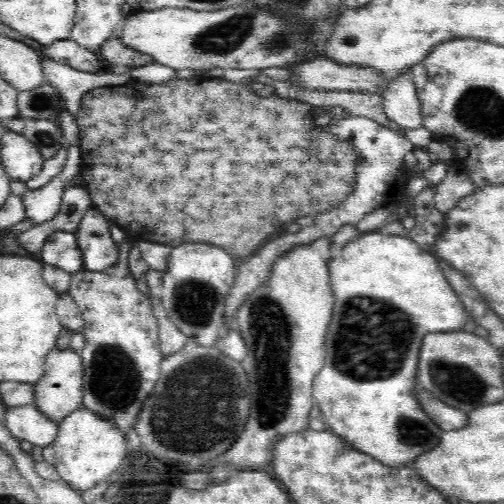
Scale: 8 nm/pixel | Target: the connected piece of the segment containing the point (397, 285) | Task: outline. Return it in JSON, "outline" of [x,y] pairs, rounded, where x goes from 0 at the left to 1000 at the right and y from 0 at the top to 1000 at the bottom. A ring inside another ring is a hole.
{"outline":[[[754,456],[730,458],[718,462],[698,480],[677,488],[675,508],[657,514],[651,522],[653,558],[661,585],[665,587],[665,601],[657,639],[649,655],[651,698],[647,698],[643,726],[621,760],[623,800],[635,810],[639,829],[647,839],[647,847],[653,849],[653,855],[679,867],[698,889],[714,897],[726,897],[734,905],[742,905],[746,911],[760,915],[766,923],[790,925],[817,921],[833,903],[841,903],[847,895],[855,895],[869,885],[873,865],[881,861],[881,855],[855,833],[847,817],[841,817],[841,812],[833,806],[833,800],[829,800],[827,790],[823,790],[817,778],[827,764],[825,722],[831,718],[829,702],[833,702],[833,683],[837,683],[837,671],[851,659],[909,655],[909,651],[921,647],[925,635],[929,635],[929,623],[925,623],[921,607],[917,607],[913,595],[905,591],[901,575],[889,567],[885,548],[881,548],[881,540],[869,532],[865,512],[861,512],[857,504],[833,496],[829,480],[831,474],[821,474],[821,470],[815,468],[812,472],[798,472],[798,466],[762,468],[762,464],[754,464]]]}

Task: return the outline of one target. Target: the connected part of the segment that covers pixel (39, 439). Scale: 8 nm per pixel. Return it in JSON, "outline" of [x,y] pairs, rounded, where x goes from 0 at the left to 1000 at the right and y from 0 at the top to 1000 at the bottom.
{"outline":[[[69,804],[16,810],[10,841],[28,869],[56,875],[83,889],[103,881],[117,857],[117,845],[89,829]]]}

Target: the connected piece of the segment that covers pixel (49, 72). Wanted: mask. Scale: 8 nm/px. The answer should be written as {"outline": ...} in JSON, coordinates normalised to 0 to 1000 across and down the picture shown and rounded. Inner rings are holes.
{"outline":[[[87,105],[77,107],[83,119],[83,139],[89,159],[115,177],[125,198],[129,198],[129,216],[149,230],[159,218],[161,192],[183,175],[194,175],[214,169],[242,169],[254,165],[260,157],[256,139],[230,143],[238,135],[222,135],[222,143],[204,137],[194,143],[163,143],[143,135],[133,127],[111,123]]]}

